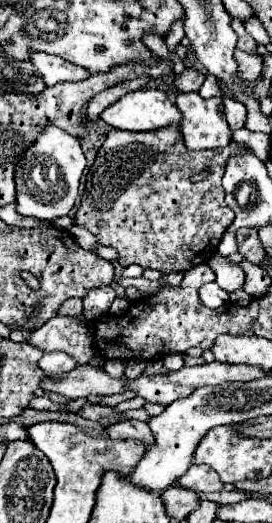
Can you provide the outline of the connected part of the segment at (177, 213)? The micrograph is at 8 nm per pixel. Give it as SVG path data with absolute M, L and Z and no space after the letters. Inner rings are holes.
M164 127L148 133L112 129L88 171L86 189L74 221L76 225L88 229L100 245L114 247L122 267L136 263L144 269L156 269L160 273L190 271L190 267L208 263L210 257L216 255L224 231L234 221L234 211L230 211L226 204L220 179L224 175L228 157L240 149L244 149L244 145L232 141L222 149L188 151L182 143L182 133L178 127ZM200 171L208 171L206 181L190 181Z

